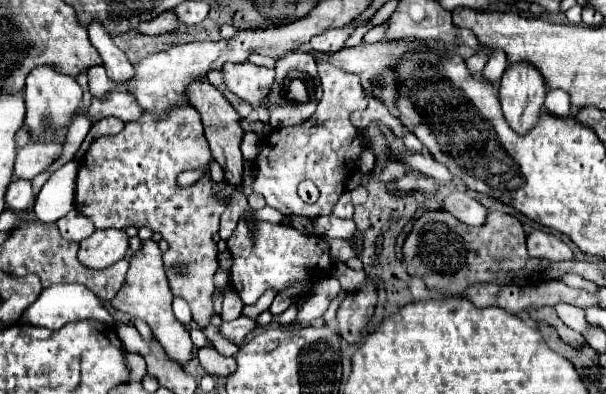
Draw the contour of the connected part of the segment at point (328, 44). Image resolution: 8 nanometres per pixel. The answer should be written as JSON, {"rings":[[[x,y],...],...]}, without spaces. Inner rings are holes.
{"rings":[[[370,20],[361,21],[356,26],[352,23],[342,28],[333,28],[316,35],[314,39],[308,41],[308,47],[310,49],[316,49],[316,51],[322,51],[322,53],[330,53],[330,51],[340,50],[348,37],[354,32],[355,28],[359,26],[365,26]]]}

